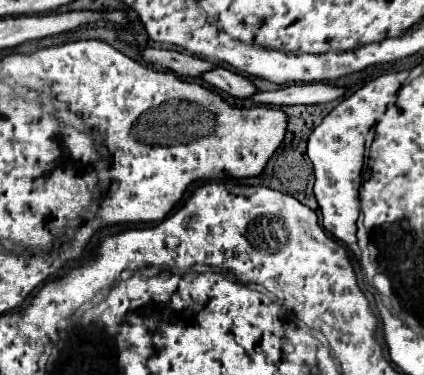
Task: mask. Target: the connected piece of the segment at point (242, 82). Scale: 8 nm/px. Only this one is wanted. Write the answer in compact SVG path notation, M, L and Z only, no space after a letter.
M216 68L216 70L208 72L202 78L206 82L210 82L212 86L222 88L224 92L228 92L228 94L232 94L236 98L250 98L250 96L254 96L258 92L256 86L244 74L238 74L238 72L226 70L226 68Z

